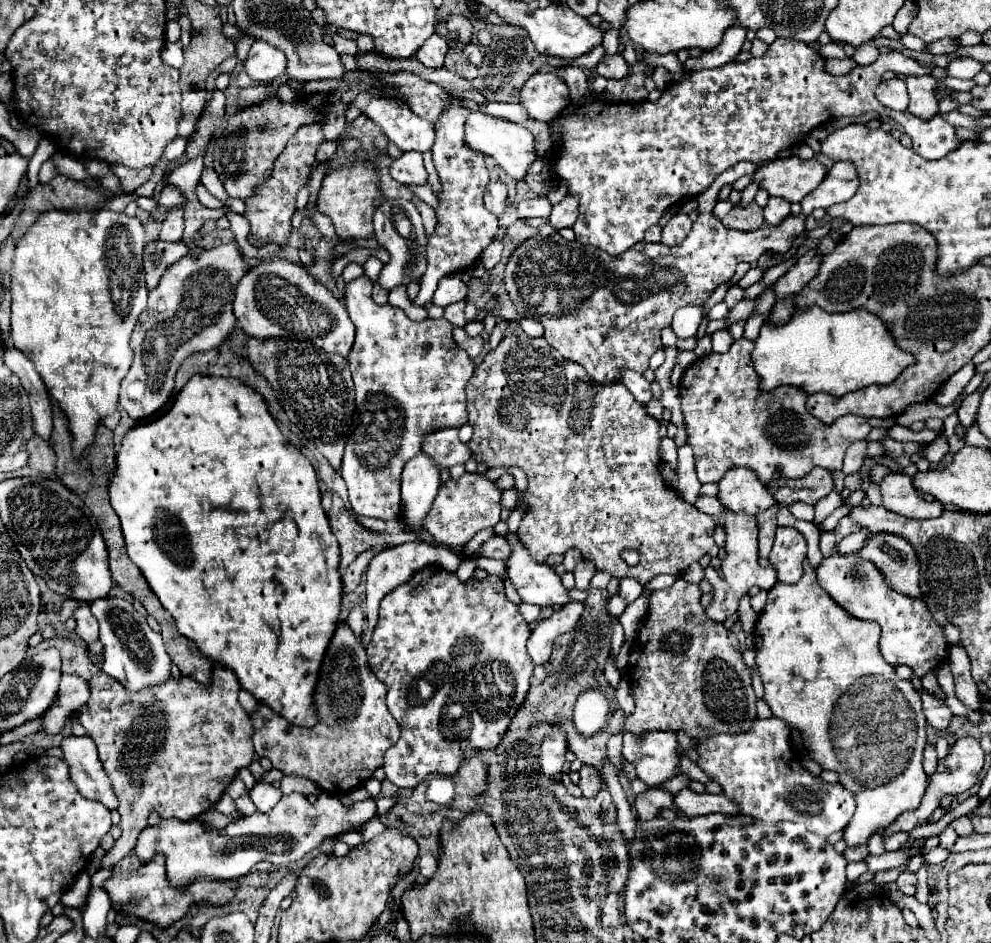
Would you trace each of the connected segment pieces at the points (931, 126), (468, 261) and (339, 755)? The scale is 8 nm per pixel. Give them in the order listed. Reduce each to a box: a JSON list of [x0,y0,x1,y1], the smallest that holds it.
[[551,37,961,255],[415,97,497,305],[251,623,399,795]]

